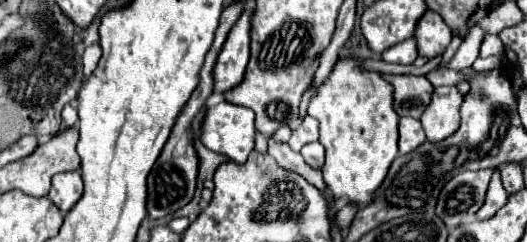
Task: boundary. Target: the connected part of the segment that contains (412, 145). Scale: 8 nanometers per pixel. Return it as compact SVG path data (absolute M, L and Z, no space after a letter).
M410 116L400 118L400 142L398 142L400 154L410 154L410 150L416 150L424 142L426 142L426 134L422 130L420 120Z

